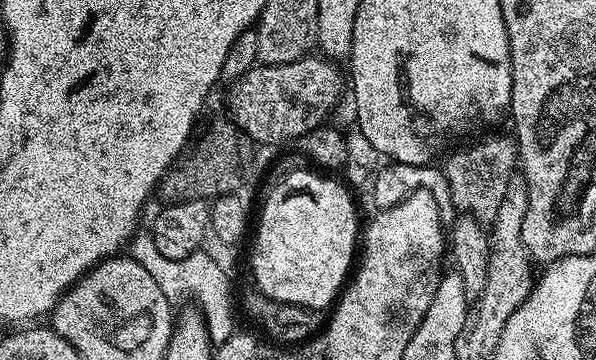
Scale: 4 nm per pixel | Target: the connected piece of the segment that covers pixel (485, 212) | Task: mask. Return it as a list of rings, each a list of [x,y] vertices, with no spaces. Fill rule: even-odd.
[[[486,139],[475,147],[466,147],[463,151],[455,150],[450,160],[444,164],[446,173],[446,187],[450,191],[450,199],[459,208],[459,212],[465,213],[478,220],[479,223],[489,224],[500,209],[500,205],[506,196],[506,190],[510,180],[516,175],[516,143],[510,139]]]

